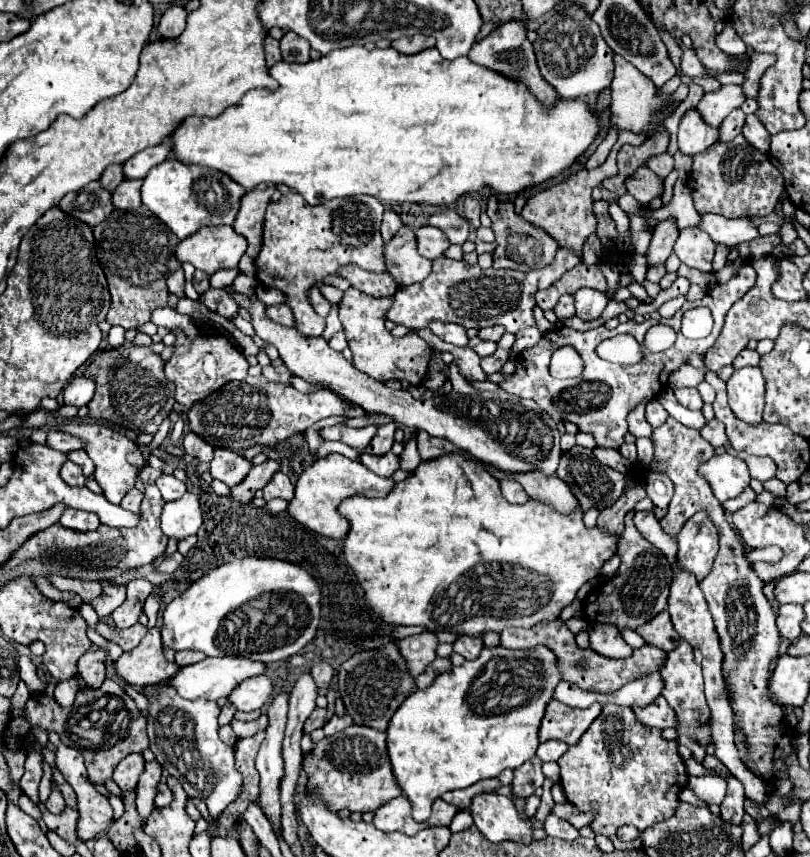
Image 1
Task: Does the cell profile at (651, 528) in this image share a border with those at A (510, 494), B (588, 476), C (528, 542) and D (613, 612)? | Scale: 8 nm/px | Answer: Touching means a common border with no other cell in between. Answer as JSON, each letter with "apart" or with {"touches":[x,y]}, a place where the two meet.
{"A":"apart","B":"apart","C":"apart","D":{"touches":[650,541]}}

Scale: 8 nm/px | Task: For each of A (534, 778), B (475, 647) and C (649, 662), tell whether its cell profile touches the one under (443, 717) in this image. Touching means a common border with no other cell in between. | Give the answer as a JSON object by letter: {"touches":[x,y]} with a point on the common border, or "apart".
{"A":{"touches":[525,761]},"B":{"touches":[477,656]},"C":{"touches":[533,650]}}

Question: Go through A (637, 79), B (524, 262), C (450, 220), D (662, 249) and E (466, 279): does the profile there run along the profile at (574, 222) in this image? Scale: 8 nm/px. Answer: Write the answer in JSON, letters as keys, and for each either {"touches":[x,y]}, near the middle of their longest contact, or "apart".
{"A":{"touches":[633,131]},"B":{"touches":[541,229]},"C":"apart","D":"apart","E":{"touches":[571,249]}}

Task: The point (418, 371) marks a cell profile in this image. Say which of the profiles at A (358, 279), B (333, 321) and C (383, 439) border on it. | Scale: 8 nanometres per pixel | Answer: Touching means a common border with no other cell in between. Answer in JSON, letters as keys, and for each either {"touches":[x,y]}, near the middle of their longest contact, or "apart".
{"A":{"touches":[369,294]},"B":{"touches":[339,318]},"C":"apart"}

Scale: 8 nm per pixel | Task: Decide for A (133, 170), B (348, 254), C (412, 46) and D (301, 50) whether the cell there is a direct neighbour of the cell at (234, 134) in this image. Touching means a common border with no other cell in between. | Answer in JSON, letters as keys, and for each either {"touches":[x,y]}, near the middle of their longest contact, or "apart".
{"A":{"touches":[170,146]},"B":{"touches":[337,198]},"C":{"touches":[412,53]},"D":{"touches":[295,62]}}

